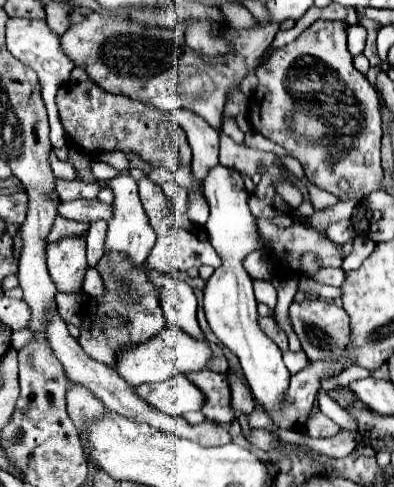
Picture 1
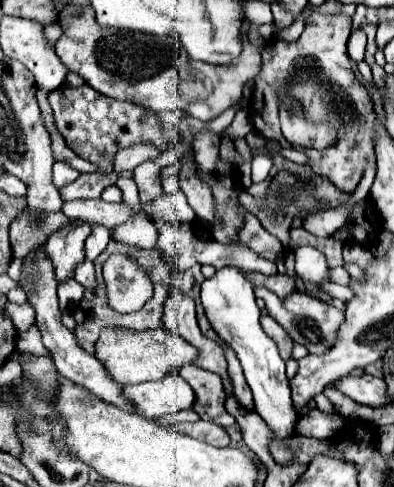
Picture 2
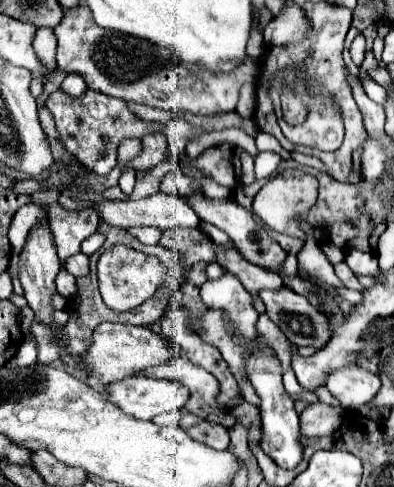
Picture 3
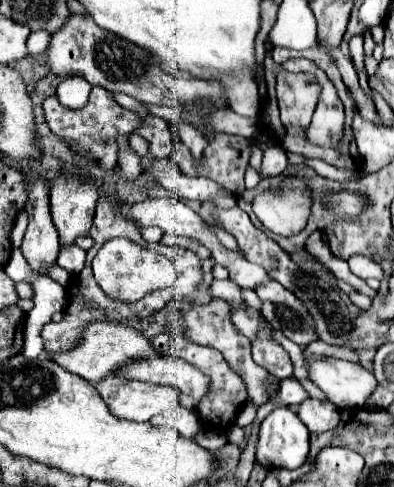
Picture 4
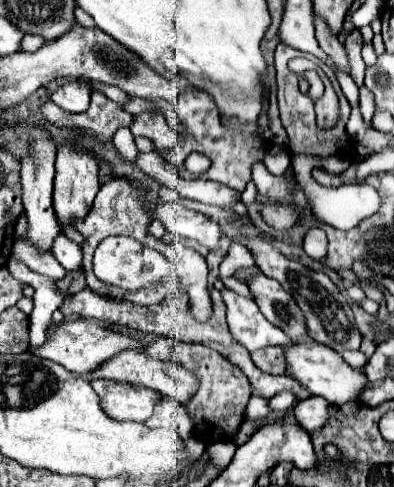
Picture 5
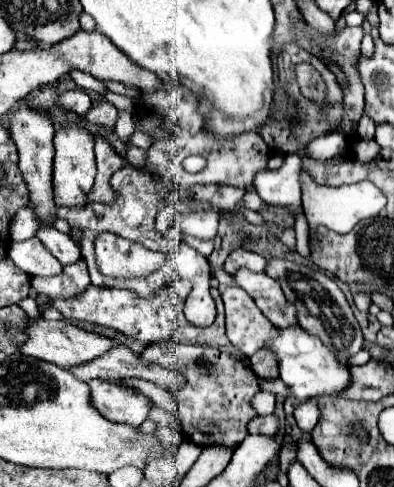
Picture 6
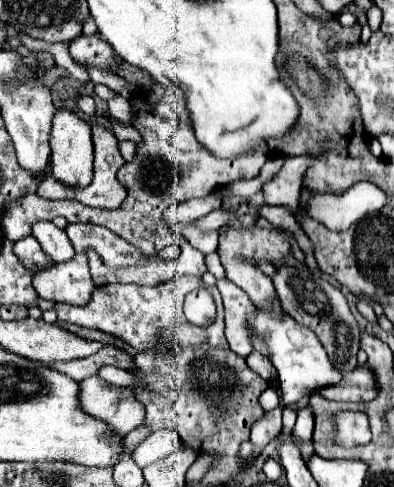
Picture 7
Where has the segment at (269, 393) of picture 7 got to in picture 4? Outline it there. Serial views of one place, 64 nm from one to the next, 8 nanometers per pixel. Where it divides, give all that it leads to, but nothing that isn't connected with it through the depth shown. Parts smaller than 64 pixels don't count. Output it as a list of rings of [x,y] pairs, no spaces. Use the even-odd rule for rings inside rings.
[[[248,400],[248,404],[244,404],[240,416],[236,418],[236,424],[242,426],[242,428],[246,428],[246,426],[250,426],[254,422],[256,414],[258,414],[258,404],[254,404],[252,400]]]

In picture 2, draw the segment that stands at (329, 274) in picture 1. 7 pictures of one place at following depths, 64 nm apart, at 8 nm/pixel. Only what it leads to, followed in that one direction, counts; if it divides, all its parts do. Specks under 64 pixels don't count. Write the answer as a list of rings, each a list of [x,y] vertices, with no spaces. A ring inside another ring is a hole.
[[[338,266],[338,268],[332,268],[330,270],[330,278],[332,278],[332,282],[336,282],[336,284],[342,284],[342,286],[350,286],[350,274],[348,274],[348,270],[344,268],[344,266]]]

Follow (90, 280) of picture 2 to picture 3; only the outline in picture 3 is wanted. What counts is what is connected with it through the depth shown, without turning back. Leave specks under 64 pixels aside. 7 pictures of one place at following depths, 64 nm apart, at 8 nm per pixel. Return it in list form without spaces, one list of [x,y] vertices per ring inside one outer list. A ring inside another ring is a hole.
[[[78,252],[78,254],[70,256],[68,260],[64,260],[64,270],[68,270],[76,278],[86,276],[88,274],[88,256],[84,252]]]

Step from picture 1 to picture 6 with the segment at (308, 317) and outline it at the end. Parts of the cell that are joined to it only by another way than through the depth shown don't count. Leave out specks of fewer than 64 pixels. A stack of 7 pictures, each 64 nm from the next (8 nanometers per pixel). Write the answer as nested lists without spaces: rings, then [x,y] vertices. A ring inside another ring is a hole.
[[[238,268],[232,276],[236,284],[252,296],[256,306],[276,328],[296,324],[296,308],[284,300],[282,288],[276,280],[272,280],[268,274],[256,274],[248,268]]]

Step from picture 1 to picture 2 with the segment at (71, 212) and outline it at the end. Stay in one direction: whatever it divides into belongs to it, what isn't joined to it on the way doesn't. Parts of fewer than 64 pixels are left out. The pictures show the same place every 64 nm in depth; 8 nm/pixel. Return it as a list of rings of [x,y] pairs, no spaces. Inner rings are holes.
[[[70,200],[64,202],[62,212],[68,218],[80,218],[80,220],[88,220],[88,222],[96,222],[102,224],[106,228],[116,228],[124,222],[128,222],[134,216],[134,208],[130,208],[126,202],[118,202],[118,204],[110,204],[104,200]]]

